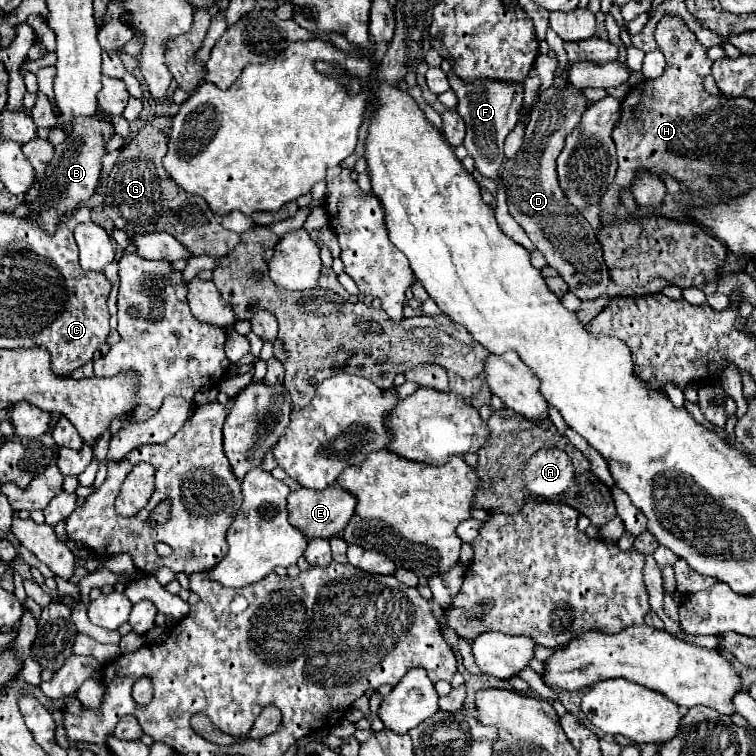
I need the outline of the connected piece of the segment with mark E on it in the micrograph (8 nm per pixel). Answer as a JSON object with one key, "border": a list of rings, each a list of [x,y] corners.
{"border":[[[337,484],[331,488],[325,488],[323,492],[317,492],[311,488],[299,488],[289,494],[287,506],[291,514],[291,524],[299,526],[309,538],[315,538],[315,536],[331,538],[339,534],[355,514],[355,496],[351,496],[351,492],[347,492],[345,488],[339,488]]]}

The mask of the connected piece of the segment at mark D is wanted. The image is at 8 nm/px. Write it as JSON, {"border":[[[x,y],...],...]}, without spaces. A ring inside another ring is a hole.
{"border":[[[569,86],[567,90],[549,88],[533,106],[523,146],[515,158],[505,160],[501,180],[507,188],[507,204],[511,216],[527,232],[537,250],[545,256],[545,262],[561,274],[561,278],[567,282],[569,290],[575,296],[579,296],[581,300],[593,300],[597,296],[607,294],[609,268],[603,260],[603,248],[597,240],[597,232],[567,202],[565,194],[559,188],[557,170],[555,170],[555,160],[563,150],[565,138],[579,124],[585,106],[587,100],[573,86]],[[551,224],[553,224],[553,240],[549,236]]]}

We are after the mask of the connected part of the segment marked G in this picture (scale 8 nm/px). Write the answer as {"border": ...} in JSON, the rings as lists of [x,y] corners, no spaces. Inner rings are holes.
{"border":[[[147,122],[137,136],[123,146],[107,178],[103,212],[119,230],[127,234],[167,232],[175,236],[175,240],[179,240],[191,252],[191,256],[225,256],[239,244],[239,234],[225,230],[219,216],[207,208],[207,202],[201,196],[191,196],[189,192],[183,192],[183,188],[177,188],[161,164],[165,154],[167,132]]]}

